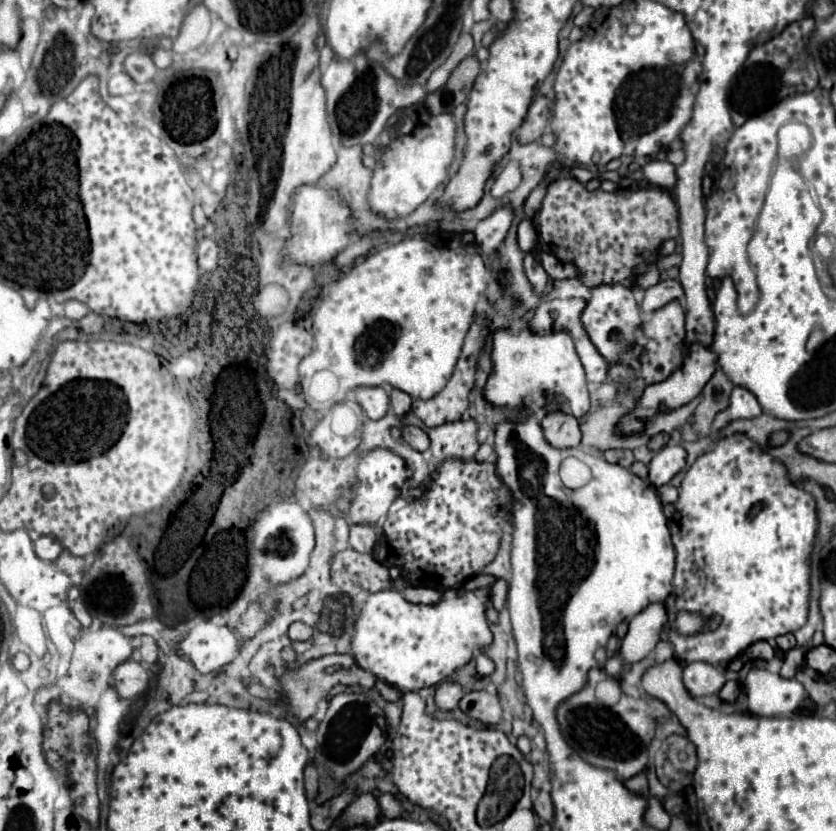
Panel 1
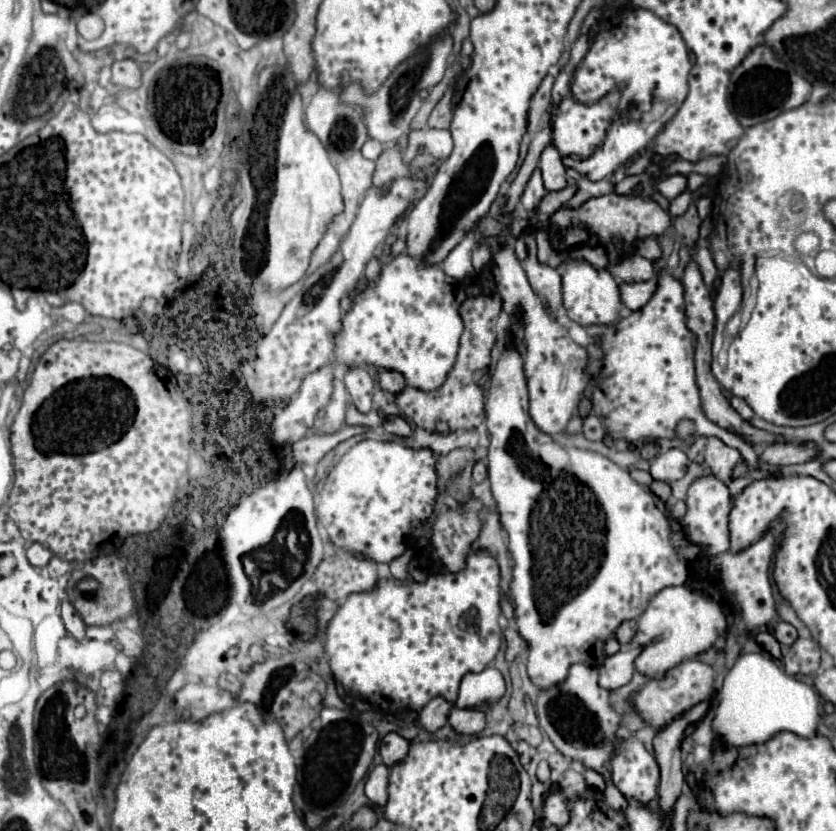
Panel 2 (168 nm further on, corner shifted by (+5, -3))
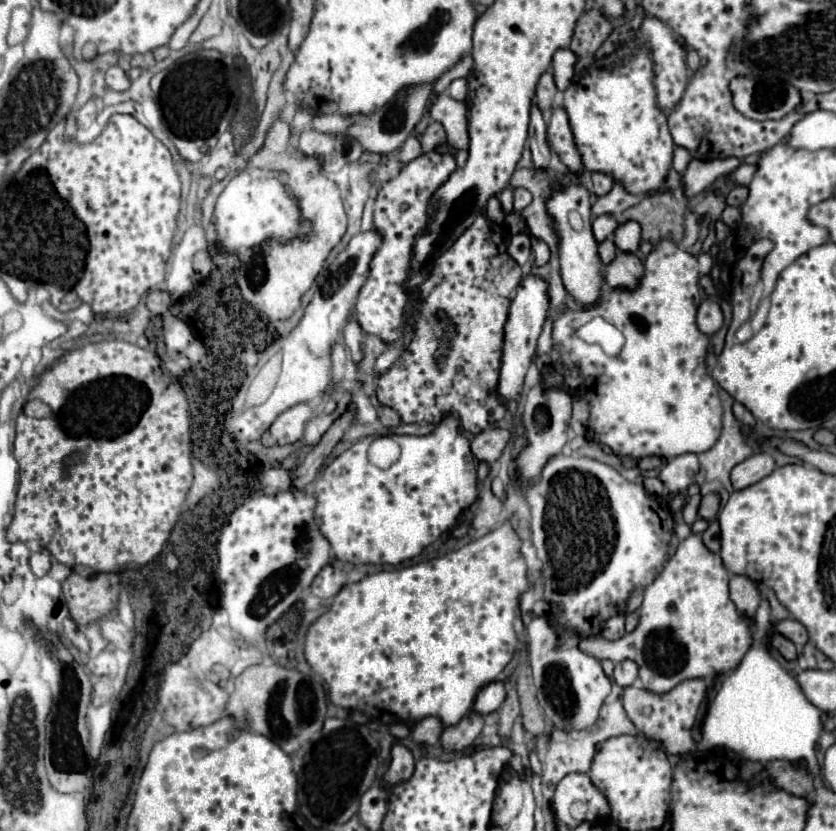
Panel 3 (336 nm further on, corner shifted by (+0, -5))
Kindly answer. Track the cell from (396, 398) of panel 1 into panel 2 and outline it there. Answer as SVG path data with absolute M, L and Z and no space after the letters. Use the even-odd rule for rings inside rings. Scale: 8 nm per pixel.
M382 370L380 372L380 388L384 392L398 394L398 392L402 392L404 386L406 386L406 380L402 378L400 372L396 372L396 370Z

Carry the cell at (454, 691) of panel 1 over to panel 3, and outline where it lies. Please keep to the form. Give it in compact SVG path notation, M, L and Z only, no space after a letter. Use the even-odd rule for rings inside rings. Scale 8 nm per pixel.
M427 716L423 720L419 720L413 728L413 738L415 742L419 744L437 744L439 738L441 738L441 732L443 732L443 722L437 718L437 716Z

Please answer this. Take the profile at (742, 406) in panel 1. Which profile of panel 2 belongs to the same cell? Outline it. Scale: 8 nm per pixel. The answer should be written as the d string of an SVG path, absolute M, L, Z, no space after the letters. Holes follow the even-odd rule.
M734 396L734 398L730 400L730 404L732 404L732 408L734 408L734 410L744 418L744 420L750 420L750 418L754 416L754 412L750 410L750 406L748 406L742 398L736 398L736 396Z

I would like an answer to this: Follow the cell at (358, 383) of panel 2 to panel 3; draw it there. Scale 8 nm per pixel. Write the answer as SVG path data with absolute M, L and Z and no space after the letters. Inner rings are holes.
M353 320L347 322L347 328L343 332L343 344L349 348L353 364L359 364L363 360L363 338L365 334L361 332L359 324L355 324Z

